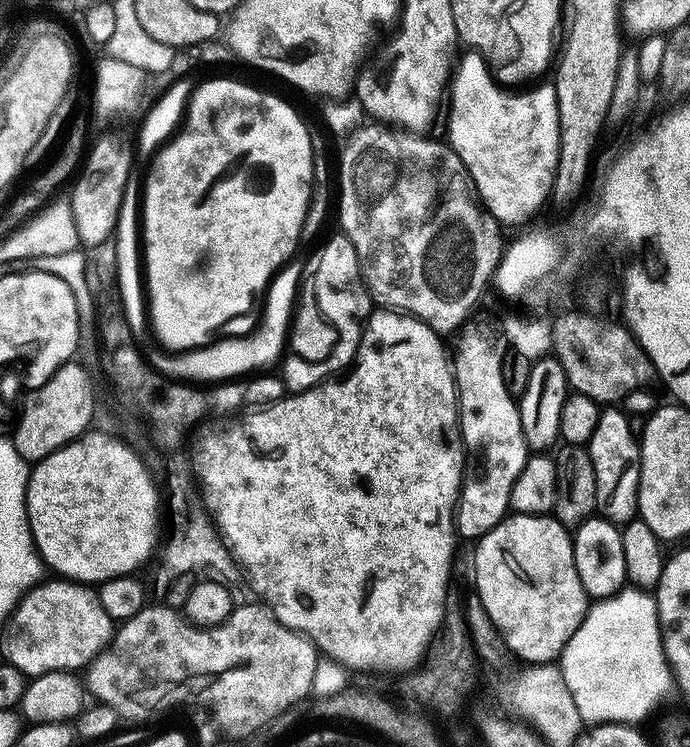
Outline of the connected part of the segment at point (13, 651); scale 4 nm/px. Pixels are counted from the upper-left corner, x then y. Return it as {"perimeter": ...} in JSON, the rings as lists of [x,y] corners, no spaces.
{"perimeter":[[[45,579],[24,595],[6,625],[6,631],[8,631],[7,663],[15,666],[28,678],[41,676],[47,672],[70,672],[83,669],[95,660],[98,653],[107,648],[114,635],[114,622],[108,617],[106,610],[102,610],[100,593],[95,587],[78,584],[74,580],[51,579]]]}

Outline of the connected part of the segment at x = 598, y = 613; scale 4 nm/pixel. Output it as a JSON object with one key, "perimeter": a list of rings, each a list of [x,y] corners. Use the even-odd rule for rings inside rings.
{"perimeter":[[[625,586],[605,600],[596,600],[560,653],[558,663],[570,694],[574,694],[574,706],[588,726],[639,725],[639,720],[646,719],[674,688],[672,669],[664,657],[656,597],[635,586]]]}

